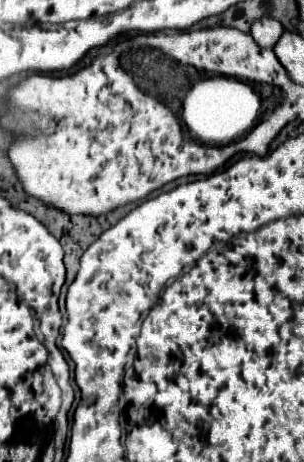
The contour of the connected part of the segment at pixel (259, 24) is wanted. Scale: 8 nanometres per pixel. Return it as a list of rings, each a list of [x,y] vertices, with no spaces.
[[[261,19],[261,21],[255,21],[253,27],[251,27],[251,37],[257,41],[259,47],[265,47],[265,49],[273,49],[277,45],[277,39],[281,39],[281,33],[283,33],[283,25],[275,19]]]

